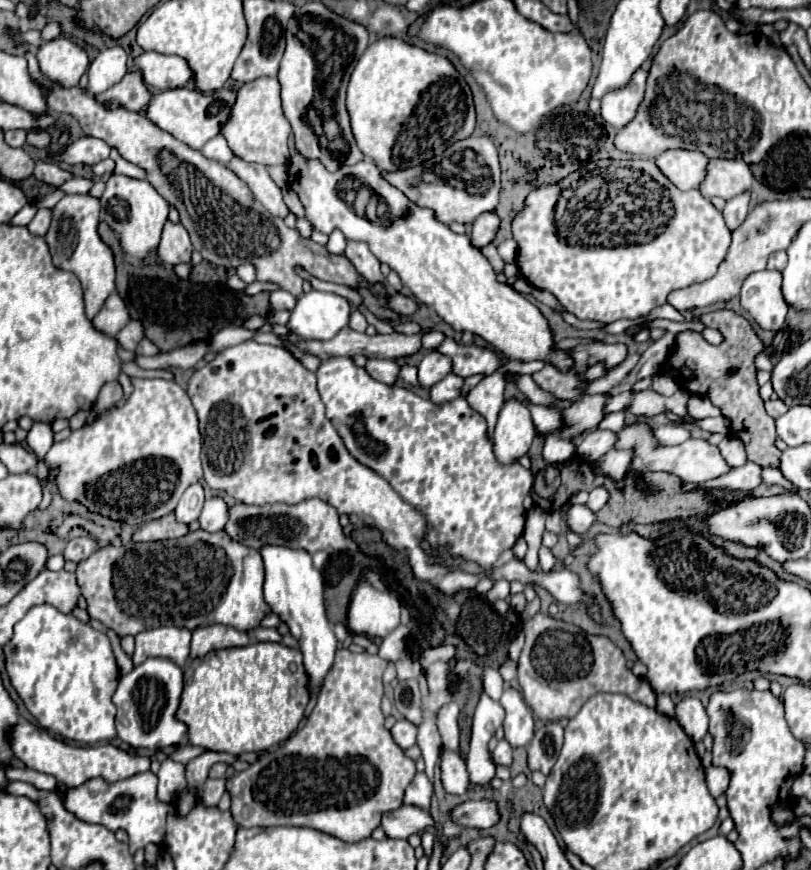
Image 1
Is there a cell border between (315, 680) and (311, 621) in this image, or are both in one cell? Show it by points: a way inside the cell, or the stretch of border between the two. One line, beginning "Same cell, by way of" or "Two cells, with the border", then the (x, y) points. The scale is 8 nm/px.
Same cell, by way of (323, 658)

